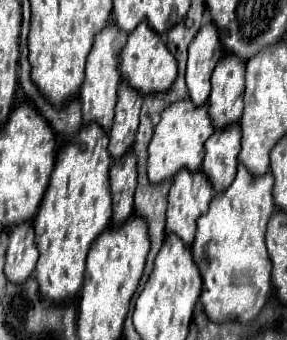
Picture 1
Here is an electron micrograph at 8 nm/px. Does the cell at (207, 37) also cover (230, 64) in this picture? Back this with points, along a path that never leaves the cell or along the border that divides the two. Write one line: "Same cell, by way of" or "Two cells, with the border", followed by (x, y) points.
Two cells, with the border (208, 104), (208, 98), (212, 89), (210, 80), (214, 68), (217, 66), (217, 63), (222, 59), (222, 56), (224, 56), (225, 53)

